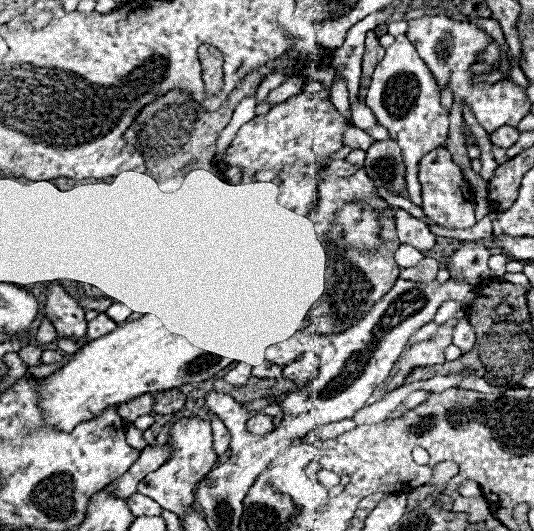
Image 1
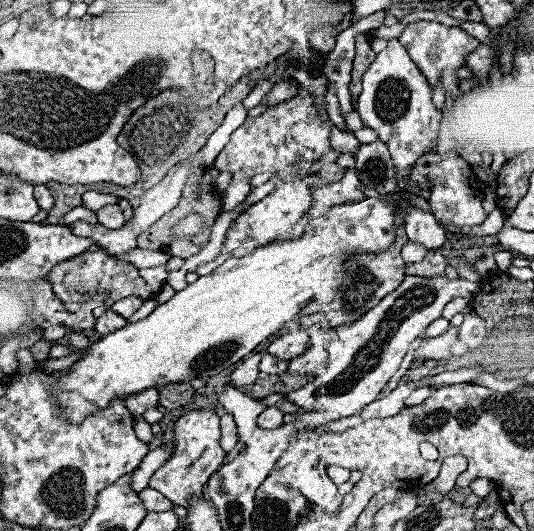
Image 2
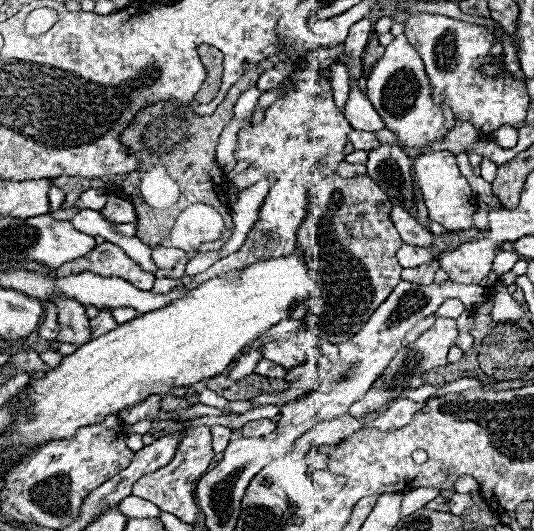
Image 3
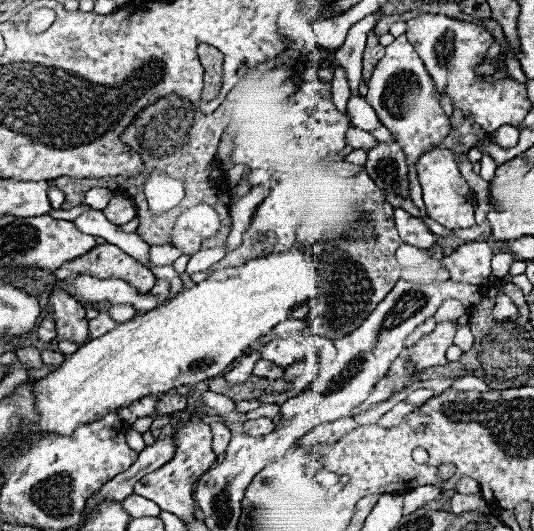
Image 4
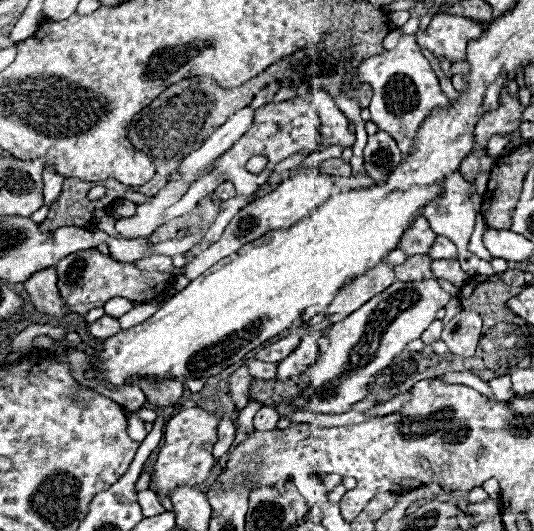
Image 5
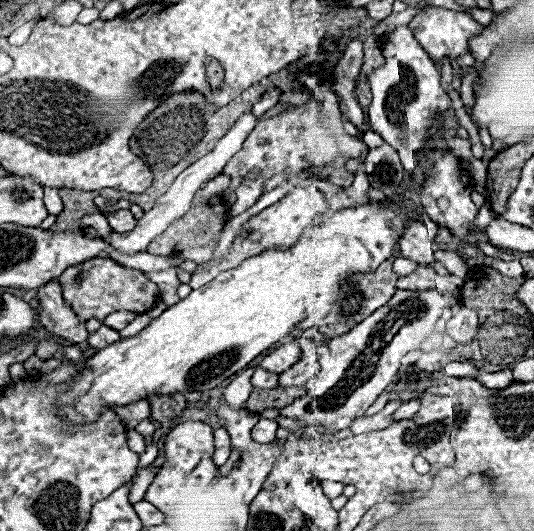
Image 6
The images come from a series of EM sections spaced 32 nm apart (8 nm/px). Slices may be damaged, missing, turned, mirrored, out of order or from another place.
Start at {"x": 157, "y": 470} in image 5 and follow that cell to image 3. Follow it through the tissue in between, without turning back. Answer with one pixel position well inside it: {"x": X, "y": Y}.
{"x": 173, "y": 489}

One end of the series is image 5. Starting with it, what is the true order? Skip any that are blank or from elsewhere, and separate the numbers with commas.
5, 6, 2, 1, 4, 3

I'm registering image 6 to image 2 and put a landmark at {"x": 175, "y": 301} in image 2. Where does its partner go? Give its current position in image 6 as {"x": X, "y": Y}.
{"x": 167, "y": 315}

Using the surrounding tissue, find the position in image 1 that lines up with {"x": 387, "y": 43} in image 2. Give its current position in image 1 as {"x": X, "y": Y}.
{"x": 396, "y": 39}

